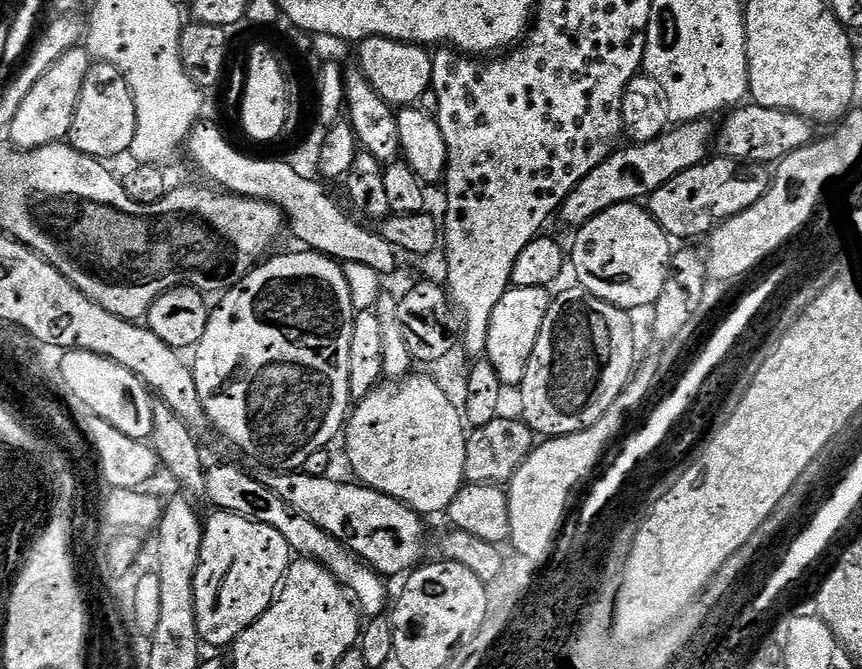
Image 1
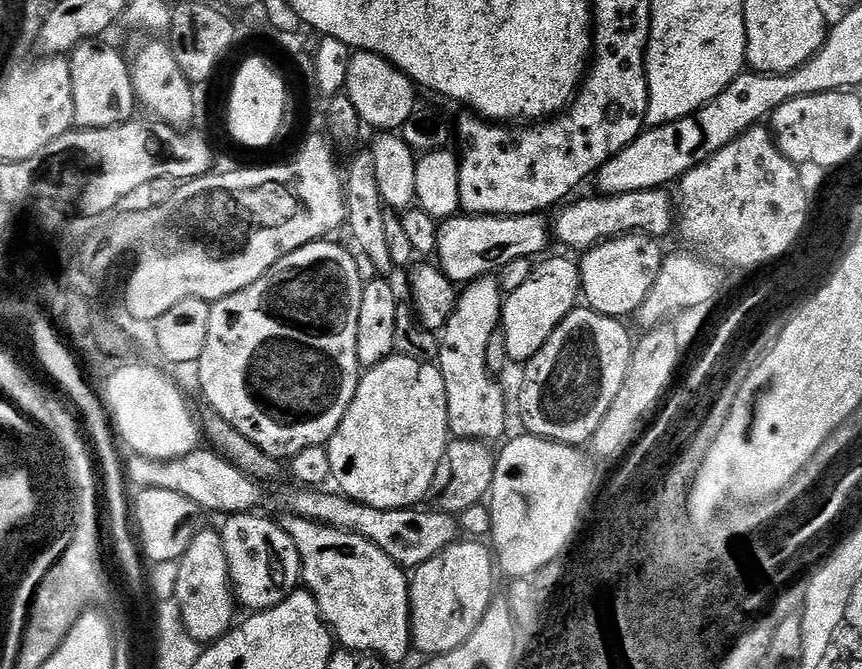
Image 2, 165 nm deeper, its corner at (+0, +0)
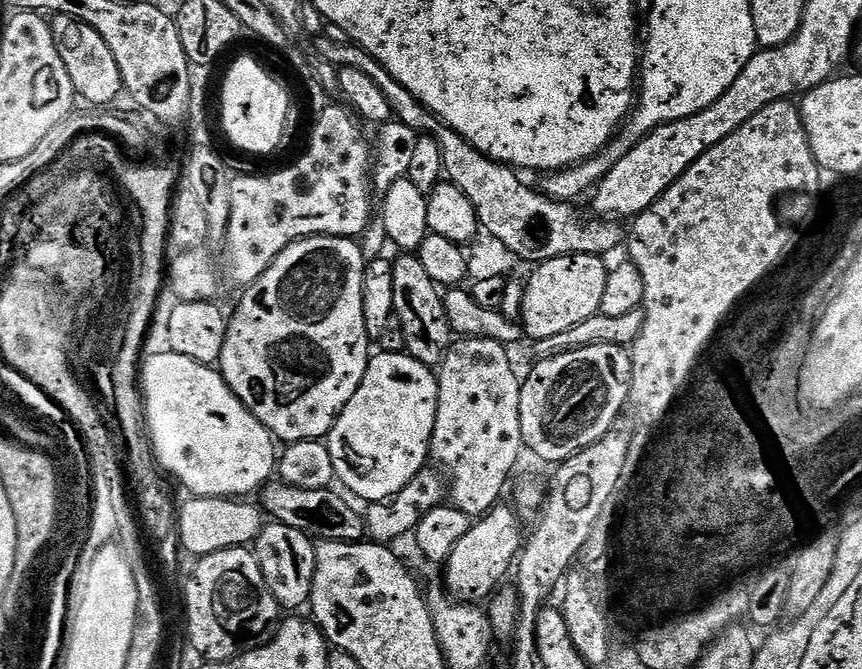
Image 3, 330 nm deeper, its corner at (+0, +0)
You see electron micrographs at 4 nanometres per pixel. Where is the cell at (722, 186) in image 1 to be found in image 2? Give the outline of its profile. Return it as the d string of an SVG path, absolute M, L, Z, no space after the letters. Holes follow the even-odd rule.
M664 188L634 190L630 194L618 194L617 196L595 195L589 200L573 199L555 213L557 216L556 220L554 216L554 236L557 241L561 240L568 248L587 250L618 236L643 234L661 238L660 236L666 235L668 231L670 233L673 231L672 198Z

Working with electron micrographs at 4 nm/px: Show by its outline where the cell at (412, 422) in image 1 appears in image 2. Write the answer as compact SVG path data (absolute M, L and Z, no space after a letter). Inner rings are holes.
M395 355L389 360L378 362L378 366L367 369L360 377L360 385L354 394L354 398L350 402L350 406L346 410L346 414L342 418L342 422L338 426L338 430L328 441L326 447L330 454L330 470L332 471L332 480L335 486L343 495L351 500L356 500L366 507L376 508L411 508L419 505L427 497L430 486L436 477L438 466L444 460L444 451L448 449L448 441L450 433L448 430L448 403L446 402L446 382L442 382L442 374L439 367L435 363L423 364L422 362L414 362L414 358L406 358L402 355Z

